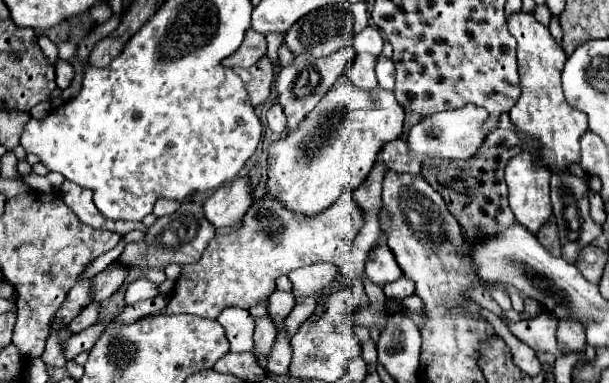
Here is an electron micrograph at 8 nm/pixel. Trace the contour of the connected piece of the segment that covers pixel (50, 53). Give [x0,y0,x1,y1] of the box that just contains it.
[38,35,58,63]

